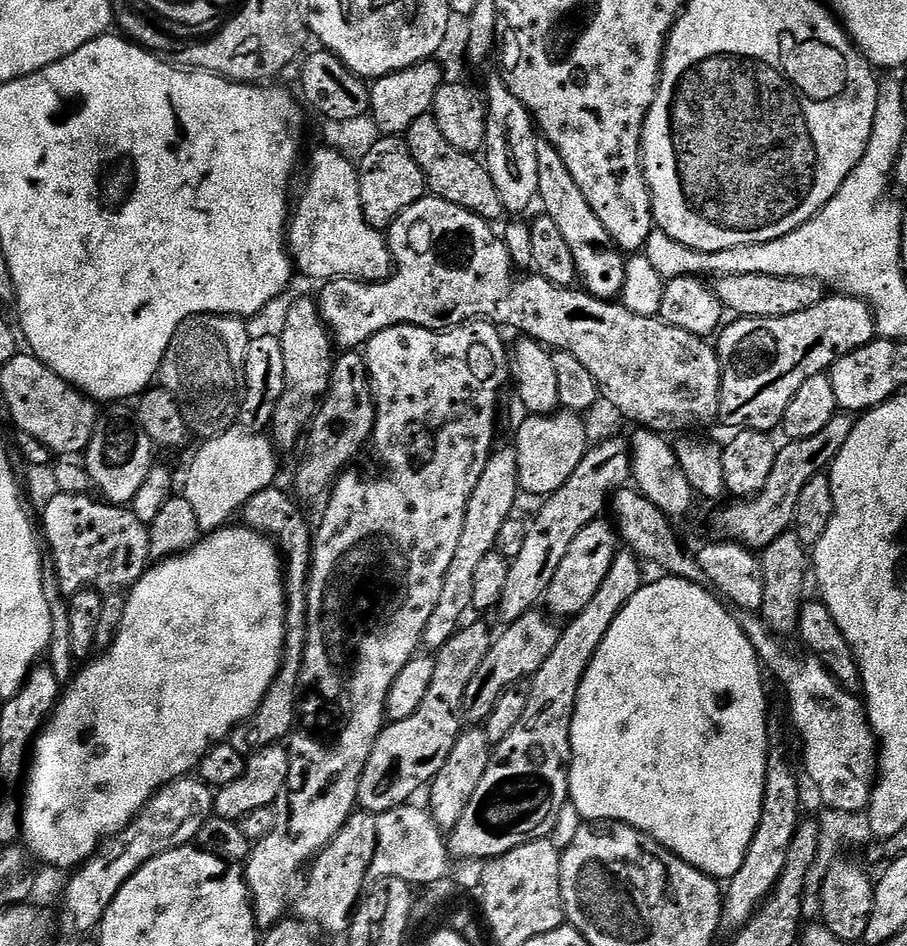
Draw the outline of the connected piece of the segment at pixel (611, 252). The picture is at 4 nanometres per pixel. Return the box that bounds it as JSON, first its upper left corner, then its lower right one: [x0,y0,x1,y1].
[537,139,625,300]

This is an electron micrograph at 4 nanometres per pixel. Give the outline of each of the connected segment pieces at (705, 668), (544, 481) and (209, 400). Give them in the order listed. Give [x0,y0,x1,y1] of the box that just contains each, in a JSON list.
[[568,575,770,882],[514,411,590,498],[159,316,250,441]]

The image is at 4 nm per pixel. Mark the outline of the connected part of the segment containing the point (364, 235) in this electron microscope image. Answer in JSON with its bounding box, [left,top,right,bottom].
[286,196,394,282]

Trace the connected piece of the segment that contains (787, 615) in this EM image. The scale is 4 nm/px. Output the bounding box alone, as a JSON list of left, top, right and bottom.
[759,530,810,638]

